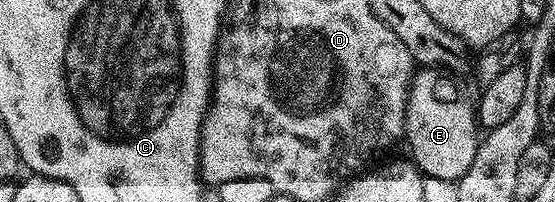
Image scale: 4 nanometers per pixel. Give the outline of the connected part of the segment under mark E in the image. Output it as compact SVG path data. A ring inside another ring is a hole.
M419 69L416 70L413 80L411 82L411 92L407 95L407 125L405 128L405 143L408 143L411 146L411 155L410 158L413 160L416 167L419 168L420 172L426 177L439 177L441 181L447 181L449 183L455 183L460 177L466 173L469 169L469 165L473 165L473 157L477 153L479 144L481 142L481 128L477 122L477 111L473 106L472 100L471 103L467 100L467 95L450 79L450 74L440 73L435 69Z

